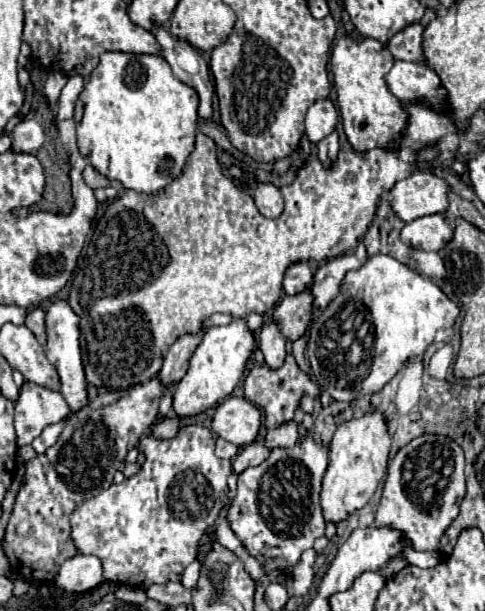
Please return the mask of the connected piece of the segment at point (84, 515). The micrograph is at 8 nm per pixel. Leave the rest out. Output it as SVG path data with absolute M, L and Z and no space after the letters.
M185 425L183 427L183 433L179 433L179 437L171 439L171 441L155 441L151 435L143 437L139 441L139 451L145 453L145 463L141 465L139 473L135 473L133 477L129 479L123 479L123 483L119 485L111 485L109 489L105 489L103 493L99 493L97 497L91 497L87 501L83 501L81 505L75 507L75 511L71 513L71 527L73 527L73 533L71 533L71 539L77 547L79 553L83 555L95 555L101 559L103 563L103 579L105 581L113 581L113 583L121 583L121 585L131 585L131 587L149 587L151 583L167 583L167 581L179 581L181 579L181 573L183 569L195 559L195 553L197 553L197 541L201 539L203 531L215 523L221 507L227 503L227 477L233 473L231 469L231 461L229 459L219 459L215 457L215 439L213 439L213 433L207 429L207 427L199 427L199 425Z

